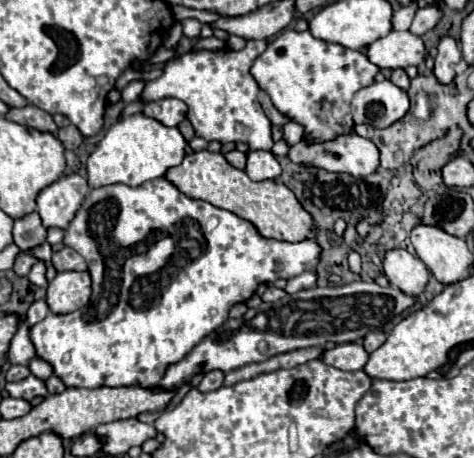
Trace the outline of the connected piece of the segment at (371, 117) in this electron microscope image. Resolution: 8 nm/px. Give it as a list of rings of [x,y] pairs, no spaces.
[[[391,80],[373,82],[361,88],[351,104],[355,124],[367,124],[373,128],[387,128],[401,120],[409,110],[407,92],[397,88]]]

